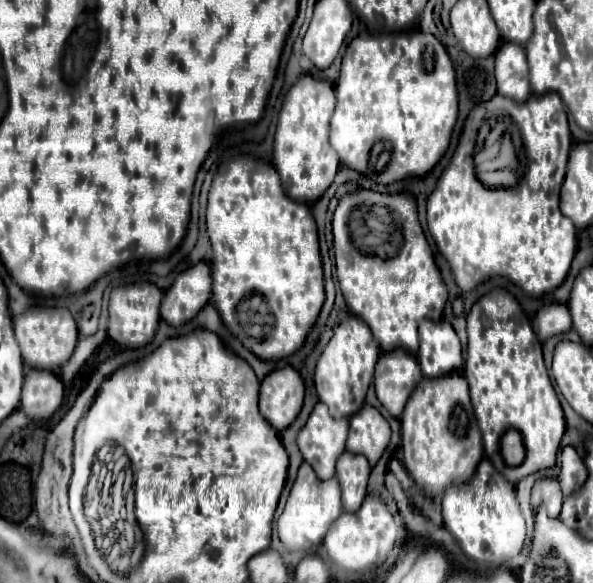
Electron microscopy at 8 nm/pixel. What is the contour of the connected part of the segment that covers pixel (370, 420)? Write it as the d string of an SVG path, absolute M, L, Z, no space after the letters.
M364 404L358 414L350 418L350 430L346 440L346 450L352 454L362 454L374 466L390 442L390 426L384 416L374 408Z

